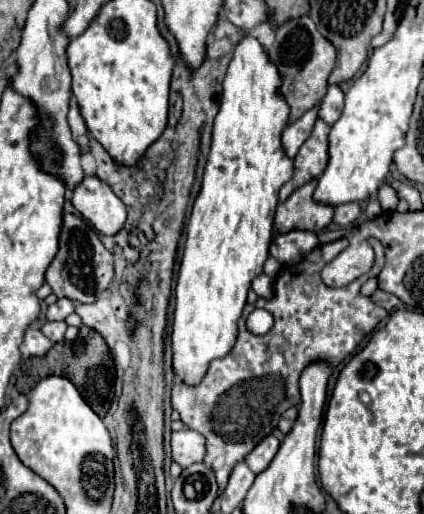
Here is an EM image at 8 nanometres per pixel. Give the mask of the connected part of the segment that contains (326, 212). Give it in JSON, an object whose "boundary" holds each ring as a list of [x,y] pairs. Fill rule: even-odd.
{"boundary":[[[309,181],[277,207],[273,221],[275,233],[287,233],[293,229],[321,233],[333,221],[335,209],[327,205],[315,205],[313,191],[315,191],[315,181]]]}

